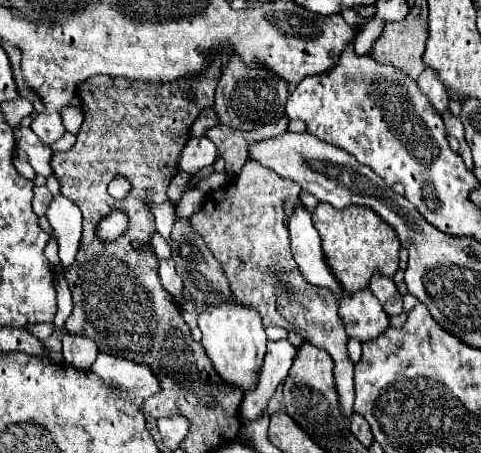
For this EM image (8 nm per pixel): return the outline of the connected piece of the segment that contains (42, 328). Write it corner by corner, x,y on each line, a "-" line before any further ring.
35,323
35,325
27,325
27,329
37,337
37,339
47,339
53,333
53,323

